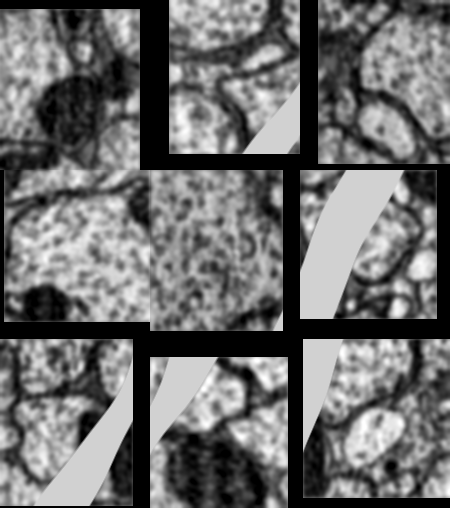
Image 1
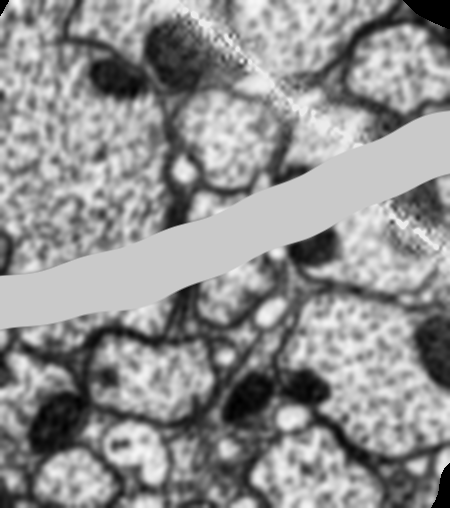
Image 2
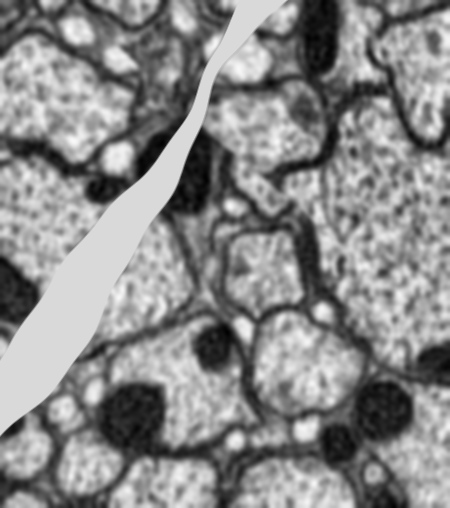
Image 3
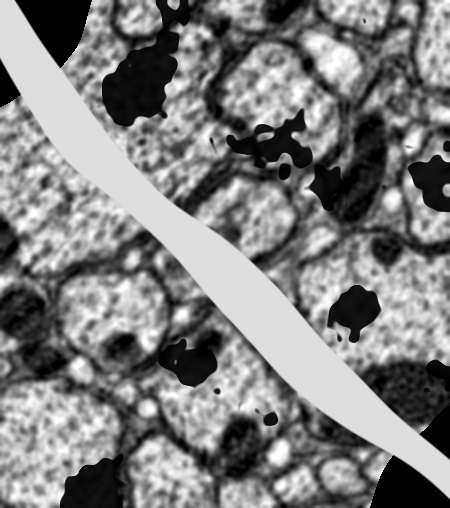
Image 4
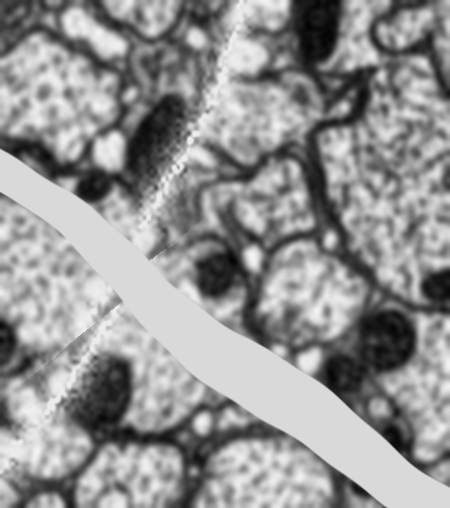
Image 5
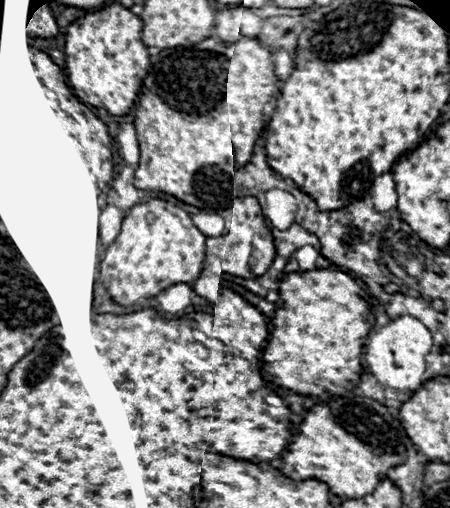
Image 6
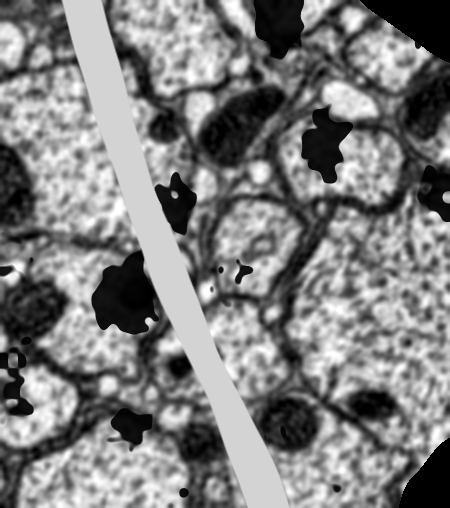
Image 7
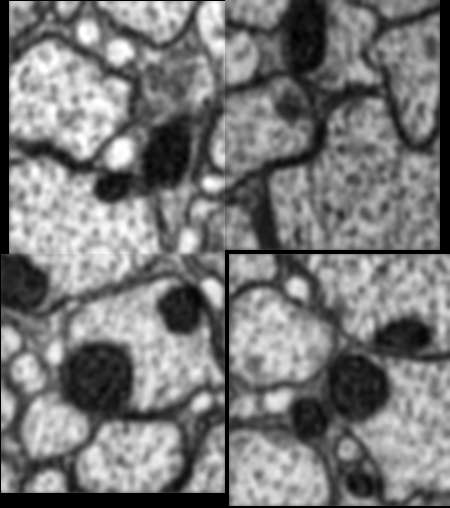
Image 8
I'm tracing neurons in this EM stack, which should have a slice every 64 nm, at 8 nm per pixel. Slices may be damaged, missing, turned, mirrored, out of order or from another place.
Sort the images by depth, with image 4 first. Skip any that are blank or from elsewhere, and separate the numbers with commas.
4, 7, 5, 3, 8, 2, 6, 1

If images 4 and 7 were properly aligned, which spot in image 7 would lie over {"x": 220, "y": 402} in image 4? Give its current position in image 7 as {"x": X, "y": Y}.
{"x": 83, "y": 308}

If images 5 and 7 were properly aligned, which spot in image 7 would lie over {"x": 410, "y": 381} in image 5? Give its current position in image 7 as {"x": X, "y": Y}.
{"x": 291, "y": 471}

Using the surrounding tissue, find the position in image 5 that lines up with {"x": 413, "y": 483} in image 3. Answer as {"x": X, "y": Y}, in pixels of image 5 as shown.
{"x": 419, "y": 421}

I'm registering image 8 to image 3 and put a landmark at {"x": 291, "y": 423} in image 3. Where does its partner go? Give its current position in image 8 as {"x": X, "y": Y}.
{"x": 261, "y": 395}

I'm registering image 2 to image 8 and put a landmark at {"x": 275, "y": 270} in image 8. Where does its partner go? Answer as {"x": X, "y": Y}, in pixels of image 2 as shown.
{"x": 194, "y": 196}

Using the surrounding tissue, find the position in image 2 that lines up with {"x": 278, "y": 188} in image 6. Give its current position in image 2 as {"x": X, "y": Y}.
{"x": 287, "y": 306}

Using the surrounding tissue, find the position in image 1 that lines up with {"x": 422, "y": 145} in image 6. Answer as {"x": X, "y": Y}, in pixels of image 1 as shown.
{"x": 428, "y": 15}

